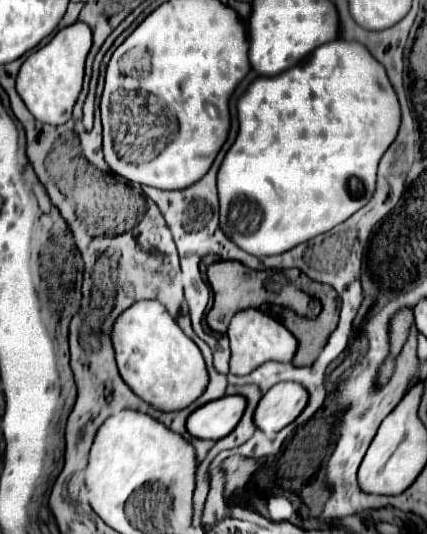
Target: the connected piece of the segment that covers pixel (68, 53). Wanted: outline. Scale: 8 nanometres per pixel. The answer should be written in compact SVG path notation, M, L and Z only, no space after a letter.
M75 22L59 30L49 44L41 46L23 62L17 74L17 92L25 102L27 110L43 124L59 126L71 118L73 104L81 92L85 56L91 48L91 28L83 22Z

